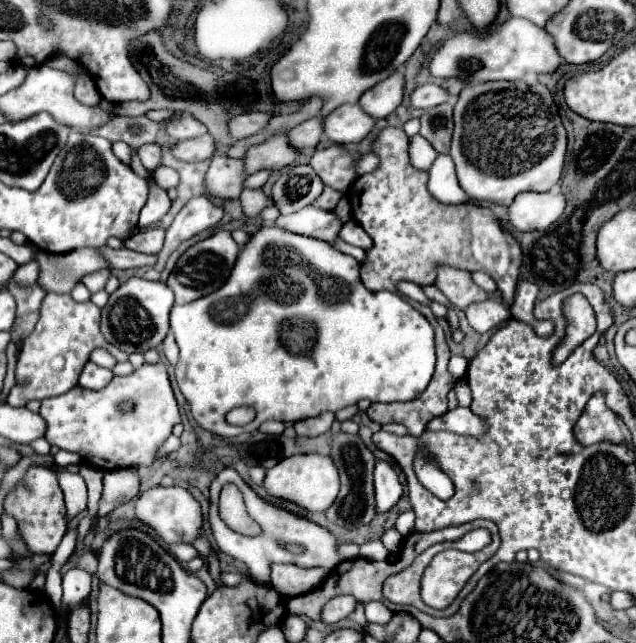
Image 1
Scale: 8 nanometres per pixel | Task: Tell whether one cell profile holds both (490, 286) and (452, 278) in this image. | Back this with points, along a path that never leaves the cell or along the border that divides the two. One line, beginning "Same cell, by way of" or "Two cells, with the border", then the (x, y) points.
Two cells, with the border (471, 271), (472, 278), (475, 281), (475, 284), (483, 288), (483, 290), (485, 290), (485, 292), (487, 292), (487, 294), (490, 294), (491, 296)

